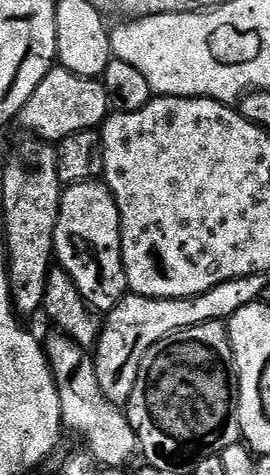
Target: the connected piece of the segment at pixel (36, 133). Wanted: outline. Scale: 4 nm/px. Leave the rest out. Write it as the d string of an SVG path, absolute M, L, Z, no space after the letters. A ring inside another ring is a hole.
M53 66L34 94L30 94L30 101L16 120L24 129L32 131L29 133L33 137L58 142L70 134L99 129L109 115L107 90L99 79L79 76L62 66Z

